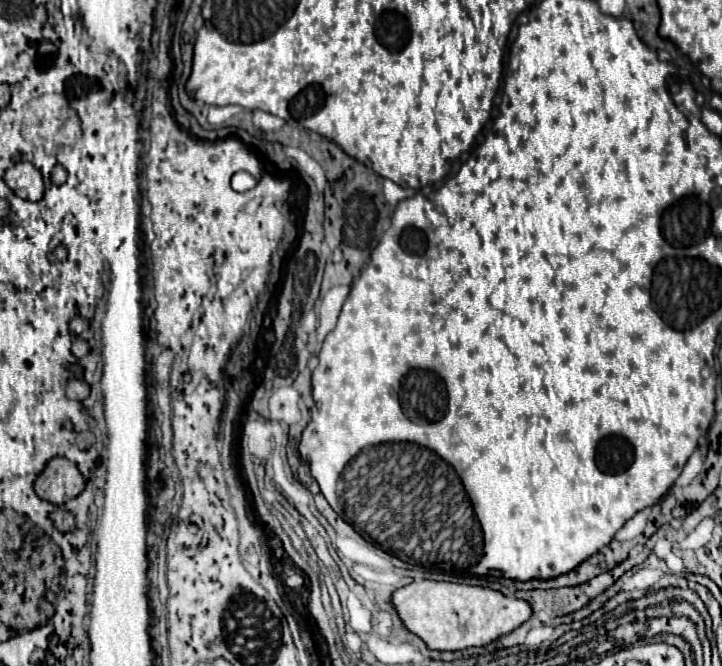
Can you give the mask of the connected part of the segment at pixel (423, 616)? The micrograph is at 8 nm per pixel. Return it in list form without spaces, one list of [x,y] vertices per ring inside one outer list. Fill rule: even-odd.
[[[414,580],[394,592],[394,606],[408,630],[420,636],[432,650],[464,650],[484,646],[502,634],[510,634],[532,616],[532,606],[522,598],[508,598],[498,590],[436,580]]]

